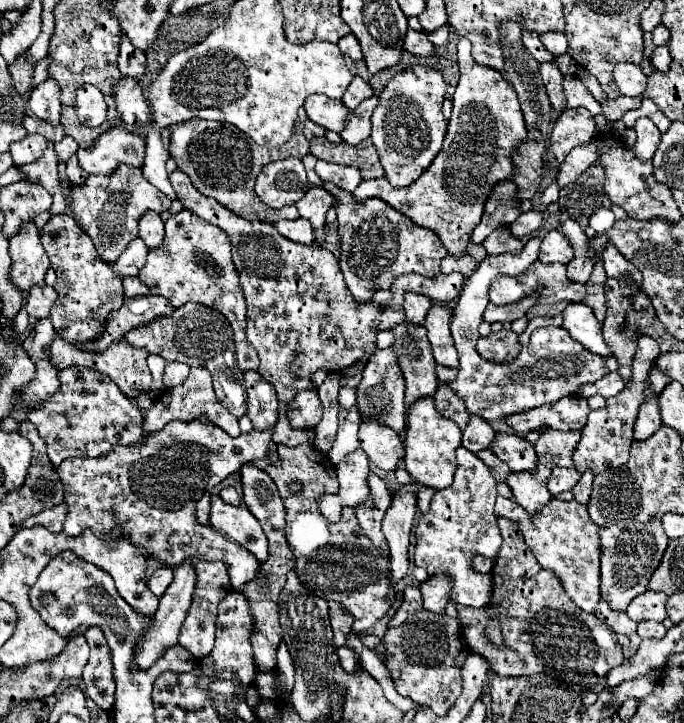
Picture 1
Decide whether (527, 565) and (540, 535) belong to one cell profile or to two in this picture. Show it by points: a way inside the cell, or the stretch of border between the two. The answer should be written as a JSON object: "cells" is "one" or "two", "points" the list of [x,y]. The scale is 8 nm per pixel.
{"cells":"two","points":[[516,522],[518,529],[522,532],[526,545],[537,559],[538,565],[541,565],[542,569],[550,570],[550,573],[554,574]]}

